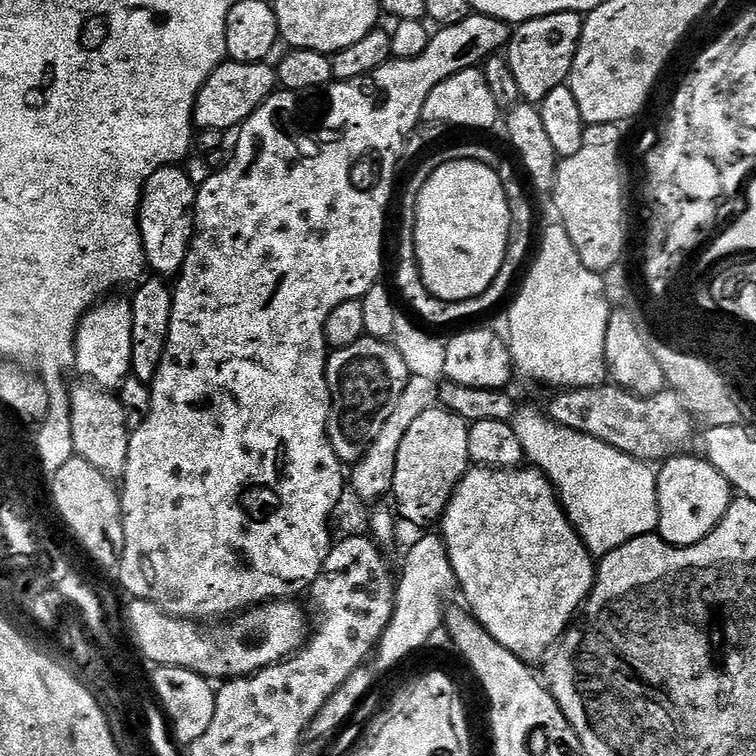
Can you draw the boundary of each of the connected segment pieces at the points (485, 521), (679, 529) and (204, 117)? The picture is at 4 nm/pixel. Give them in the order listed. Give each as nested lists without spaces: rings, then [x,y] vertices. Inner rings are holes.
[[[521,466],[515,468],[482,468],[473,467],[462,478],[460,485],[454,490],[450,502],[442,517],[442,535],[444,545],[448,551],[450,562],[454,566],[454,574],[459,591],[464,591],[463,603],[467,605],[476,621],[489,632],[495,640],[502,642],[506,650],[510,650],[520,660],[535,662],[543,661],[555,649],[560,642],[560,637],[568,631],[570,625],[577,619],[578,613],[583,609],[585,600],[592,593],[592,587],[596,585],[597,561],[594,559],[588,547],[582,542],[582,538],[574,530],[574,526],[564,513],[564,506],[560,497],[556,494],[556,488],[548,481],[547,476],[535,466]]]
[[[685,454],[672,456],[663,461],[656,472],[656,489],[658,490],[658,526],[656,532],[667,543],[685,548],[702,542],[722,522],[726,510],[732,505],[734,489],[724,475],[709,460],[699,455]]]
[[[222,62],[210,74],[210,78],[202,86],[202,90],[196,99],[196,109],[192,115],[195,127],[203,130],[213,128],[224,132],[232,128],[239,129],[244,121],[266,102],[266,98],[277,91],[278,72],[271,63],[261,62],[259,64],[237,64],[235,62]]]

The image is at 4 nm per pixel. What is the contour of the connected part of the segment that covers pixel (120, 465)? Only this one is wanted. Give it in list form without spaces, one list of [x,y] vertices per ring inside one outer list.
[[[91,382],[79,383],[71,385],[68,397],[68,427],[74,438],[74,453],[79,459],[102,470],[102,474],[113,478],[123,477],[130,431],[119,395],[98,388]]]

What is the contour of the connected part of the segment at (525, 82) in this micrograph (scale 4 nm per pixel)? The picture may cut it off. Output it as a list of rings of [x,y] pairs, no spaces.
[[[559,12],[528,20],[511,33],[506,45],[506,59],[510,74],[514,74],[514,82],[518,82],[520,95],[527,103],[540,105],[550,90],[567,81],[583,29],[584,16],[581,13]]]

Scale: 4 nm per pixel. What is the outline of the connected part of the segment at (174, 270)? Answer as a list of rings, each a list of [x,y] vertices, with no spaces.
[[[169,166],[150,174],[140,193],[140,233],[144,258],[147,267],[161,278],[172,278],[180,273],[184,269],[186,254],[192,247],[198,188],[195,183],[192,185],[191,178],[182,169],[180,166]]]

